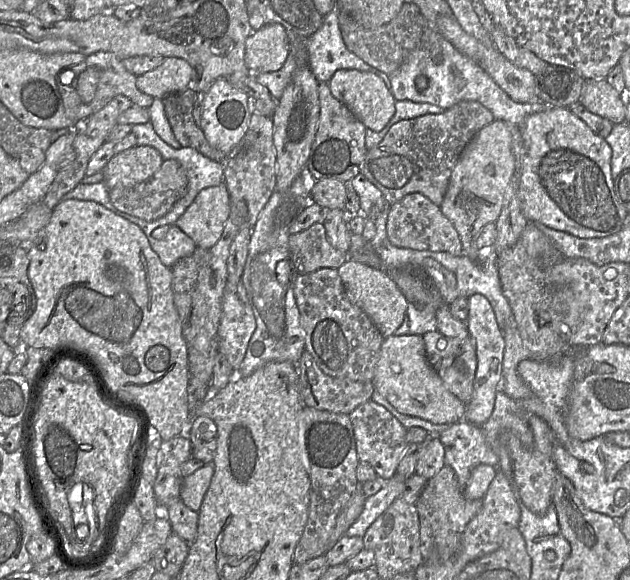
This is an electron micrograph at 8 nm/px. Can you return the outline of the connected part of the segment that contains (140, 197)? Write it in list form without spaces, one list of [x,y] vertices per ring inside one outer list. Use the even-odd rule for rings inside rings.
[[[166,159],[147,180],[133,187],[112,188],[109,190],[109,197],[118,210],[146,221],[152,221],[165,215],[186,194],[187,188],[188,178],[182,165],[174,159]]]

